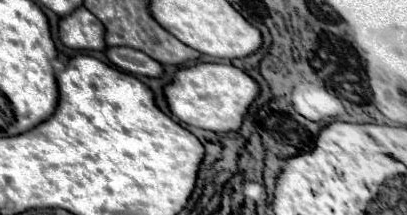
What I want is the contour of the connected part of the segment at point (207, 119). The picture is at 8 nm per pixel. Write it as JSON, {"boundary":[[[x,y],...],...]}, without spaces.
{"boundary":[[[197,63],[193,67],[179,69],[175,81],[165,87],[169,107],[181,123],[189,127],[209,129],[215,133],[239,131],[245,115],[249,113],[249,107],[259,97],[259,93],[259,83],[231,63]]]}

